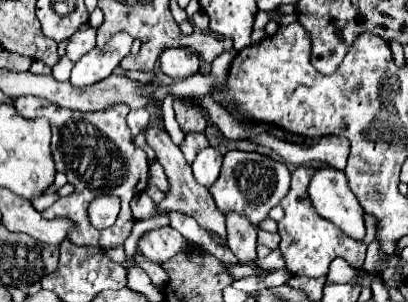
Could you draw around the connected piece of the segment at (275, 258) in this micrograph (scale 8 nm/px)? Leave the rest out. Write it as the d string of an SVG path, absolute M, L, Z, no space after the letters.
M279 249L271 251L271 253L265 258L255 259L255 263L261 268L269 269L273 272L286 268L285 261Z

